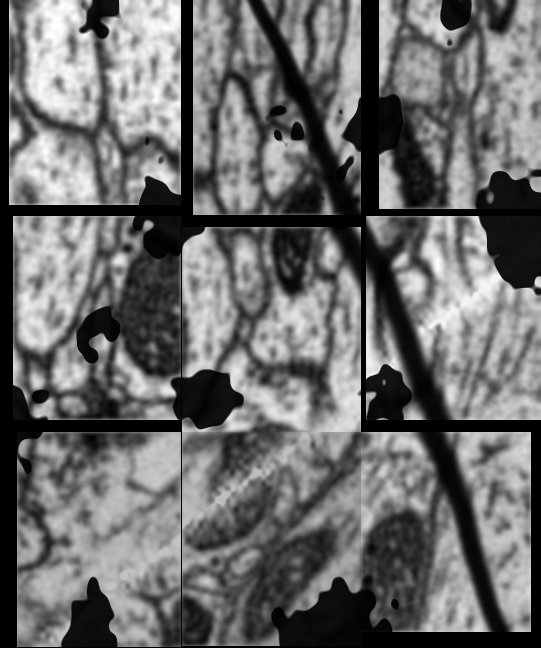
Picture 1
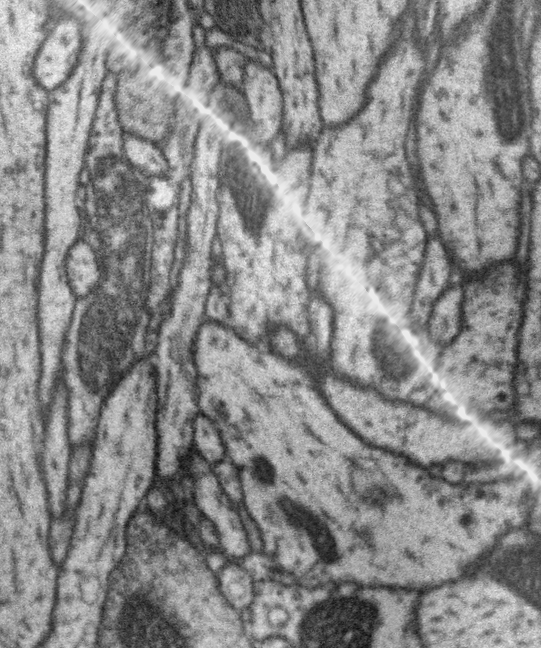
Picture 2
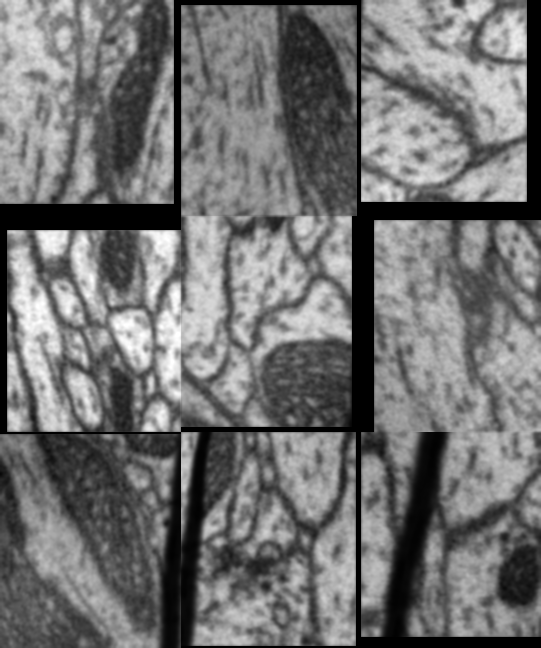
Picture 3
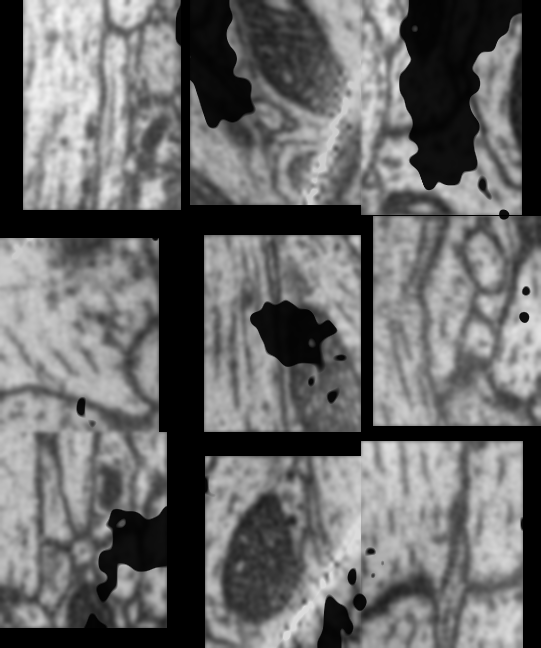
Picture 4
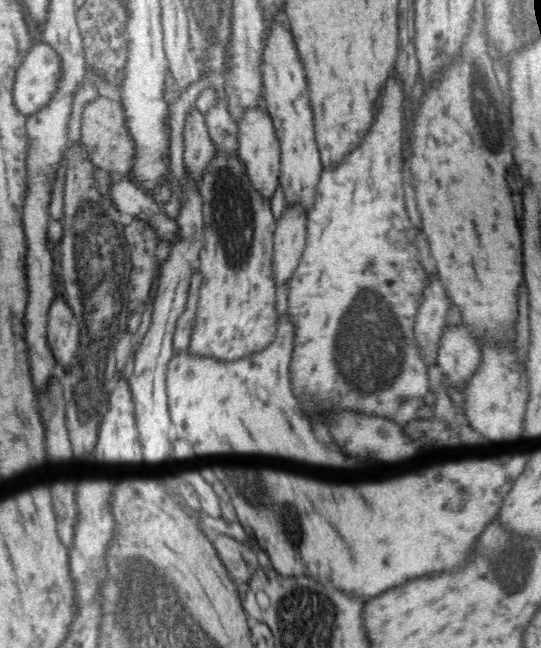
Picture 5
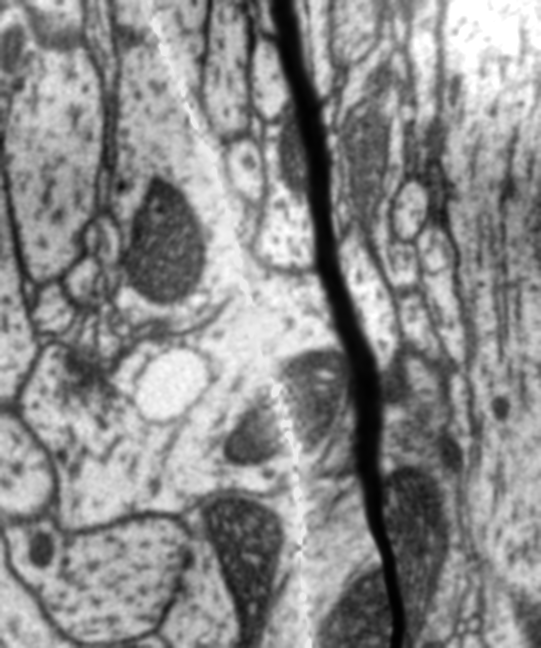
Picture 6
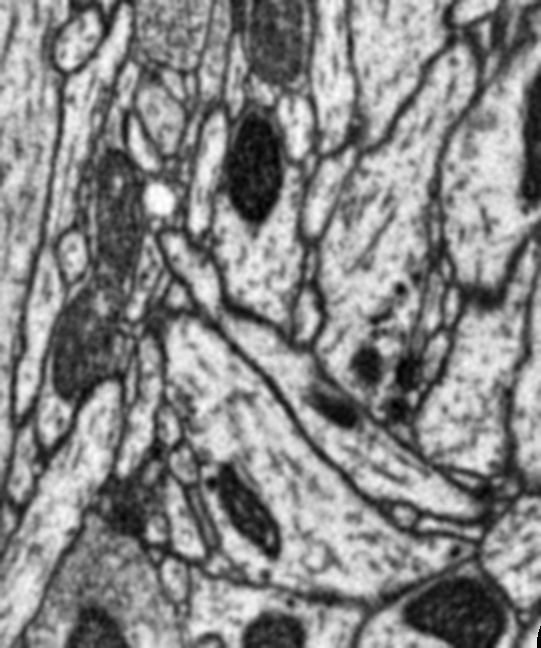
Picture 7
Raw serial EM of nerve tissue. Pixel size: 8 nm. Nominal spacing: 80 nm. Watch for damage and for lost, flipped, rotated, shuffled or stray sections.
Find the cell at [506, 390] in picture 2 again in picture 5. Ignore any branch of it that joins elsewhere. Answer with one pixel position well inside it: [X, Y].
[496, 401]

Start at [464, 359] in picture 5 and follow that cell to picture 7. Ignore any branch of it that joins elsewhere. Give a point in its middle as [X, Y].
[434, 357]

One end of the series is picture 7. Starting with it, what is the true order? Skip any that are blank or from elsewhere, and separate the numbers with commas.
7, 2, 5, 6, 4, 1, 3

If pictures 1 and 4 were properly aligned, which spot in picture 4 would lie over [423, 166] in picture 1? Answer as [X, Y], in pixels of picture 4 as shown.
[145, 137]

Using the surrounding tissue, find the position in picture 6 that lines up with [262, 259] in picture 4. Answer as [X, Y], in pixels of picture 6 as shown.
[474, 391]

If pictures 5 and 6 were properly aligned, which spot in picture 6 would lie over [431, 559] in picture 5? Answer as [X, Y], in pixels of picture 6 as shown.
[106, 498]

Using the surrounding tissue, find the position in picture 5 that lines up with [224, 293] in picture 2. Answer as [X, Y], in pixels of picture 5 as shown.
[198, 312]

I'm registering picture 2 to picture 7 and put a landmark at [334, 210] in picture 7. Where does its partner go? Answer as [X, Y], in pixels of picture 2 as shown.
[310, 174]

